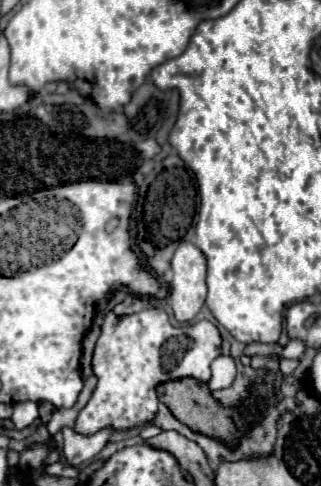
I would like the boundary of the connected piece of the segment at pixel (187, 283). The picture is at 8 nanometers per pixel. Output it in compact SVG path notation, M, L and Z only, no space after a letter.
M184 242L174 252L172 270L170 306L178 322L190 322L206 298L206 256L192 242Z

